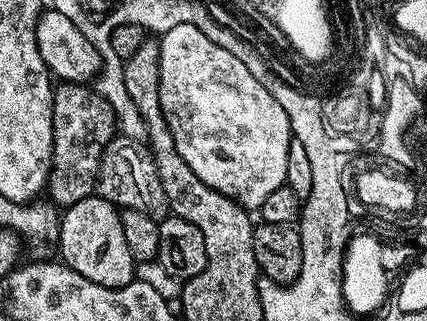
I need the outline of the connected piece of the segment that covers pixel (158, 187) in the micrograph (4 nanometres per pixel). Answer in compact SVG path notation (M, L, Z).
M113 138L101 155L100 171L96 177L96 191L125 211L146 213L154 220L161 220L169 214L166 193L158 177L156 158L143 142L121 141Z

